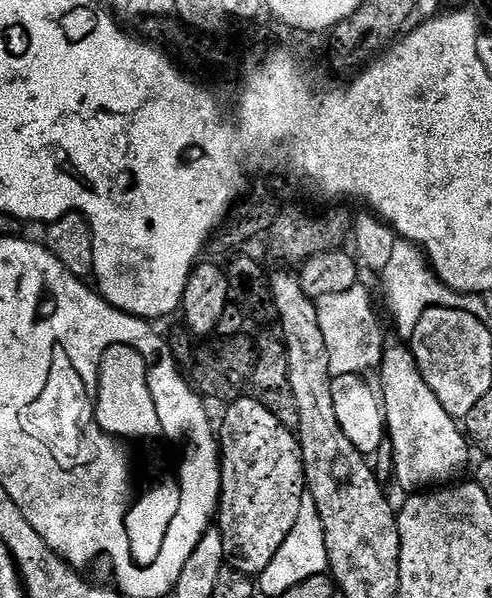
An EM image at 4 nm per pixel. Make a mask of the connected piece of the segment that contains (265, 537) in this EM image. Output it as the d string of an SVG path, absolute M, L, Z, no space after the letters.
M240 398L226 405L223 425L217 428L218 451L221 453L223 488L219 491L217 530L223 539L223 555L232 568L241 570L246 576L255 578L273 562L281 542L289 538L297 514L301 514L301 498L307 487L307 473L303 470L303 455L299 449L296 433L286 428L261 402L253 398Z

